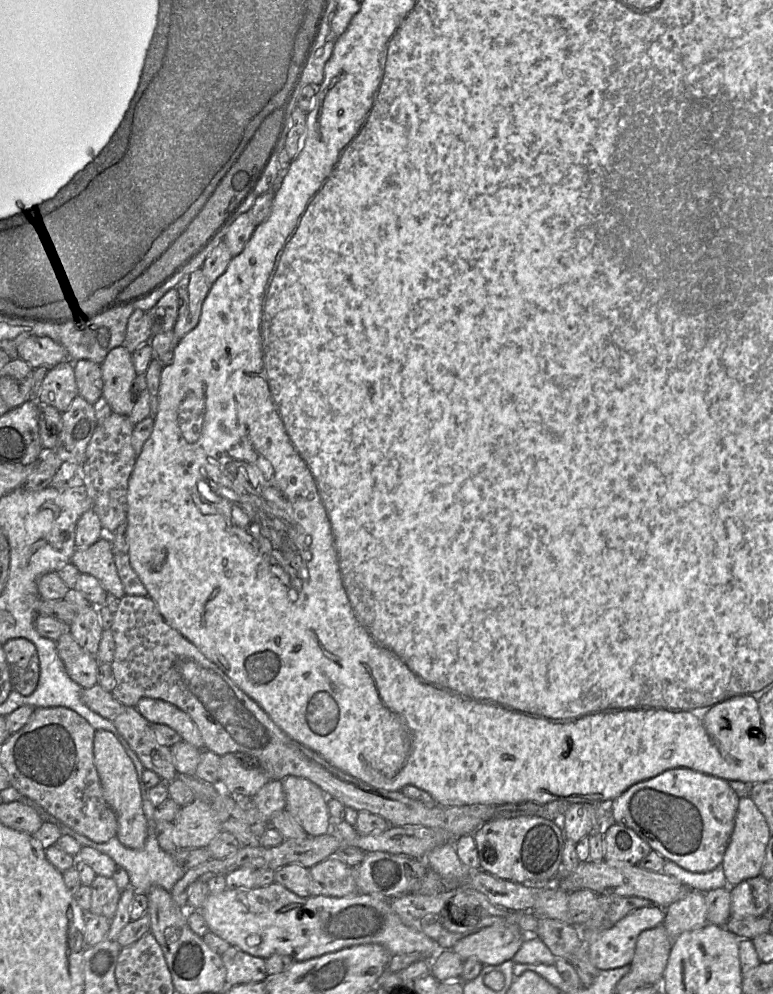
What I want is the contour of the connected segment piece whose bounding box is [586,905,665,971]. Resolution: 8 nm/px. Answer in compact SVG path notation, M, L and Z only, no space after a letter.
M657 905L632 911L611 928L588 940L586 946L590 962L600 971L630 965L638 936L663 924L664 919L665 909Z

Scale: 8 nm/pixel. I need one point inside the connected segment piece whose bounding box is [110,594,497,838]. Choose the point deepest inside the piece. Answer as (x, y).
(152, 659)

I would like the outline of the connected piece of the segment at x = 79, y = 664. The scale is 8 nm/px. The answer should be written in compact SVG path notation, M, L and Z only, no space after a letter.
M67 630L57 640L57 652L70 678L82 688L90 688L98 683L96 655L82 648L71 632Z

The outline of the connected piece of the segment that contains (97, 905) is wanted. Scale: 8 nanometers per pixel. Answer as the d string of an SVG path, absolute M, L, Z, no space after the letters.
M96 875L91 886L91 906L88 915L104 916L112 919L116 913L121 891L112 877Z

